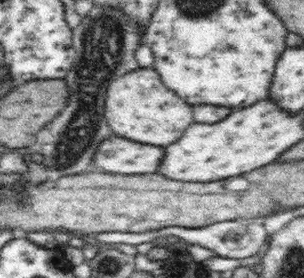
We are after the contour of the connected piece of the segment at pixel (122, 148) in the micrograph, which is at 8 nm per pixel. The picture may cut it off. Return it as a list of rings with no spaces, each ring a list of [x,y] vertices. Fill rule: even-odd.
[[[112,136],[108,142],[100,142],[94,164],[112,174],[150,174],[156,172],[162,156],[164,148],[142,146],[140,142]]]

